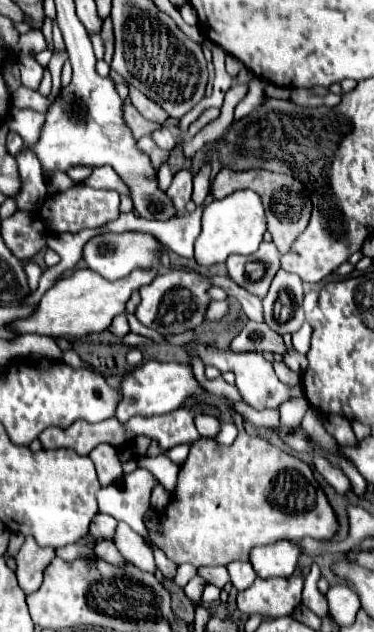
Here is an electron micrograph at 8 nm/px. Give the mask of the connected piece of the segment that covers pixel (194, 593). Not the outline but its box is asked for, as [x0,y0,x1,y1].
[185,575,207,605]

